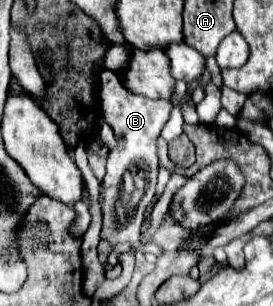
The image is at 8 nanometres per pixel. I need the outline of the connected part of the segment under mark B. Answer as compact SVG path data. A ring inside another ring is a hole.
M104 70L100 74L98 86L100 112L102 118L112 126L118 146L110 150L106 162L104 176L104 206L102 206L102 232L122 234L132 246L138 244L142 216L148 202L156 194L156 176L158 176L158 146L156 140L164 124L170 118L172 102L164 100L148 100L144 96L136 96L128 92L112 70ZM146 182L146 186L144 186Z

